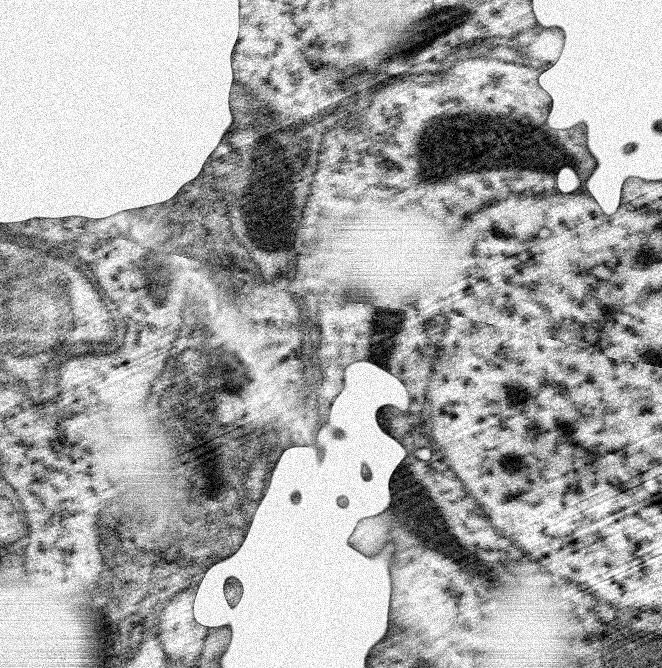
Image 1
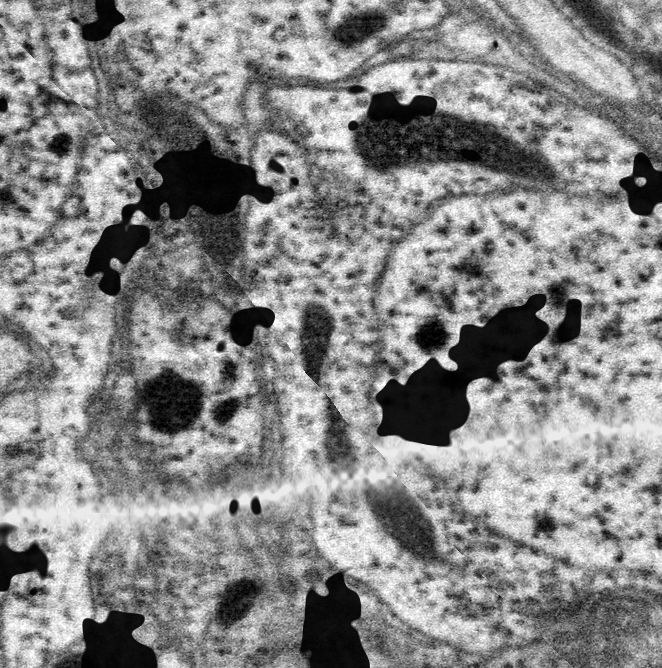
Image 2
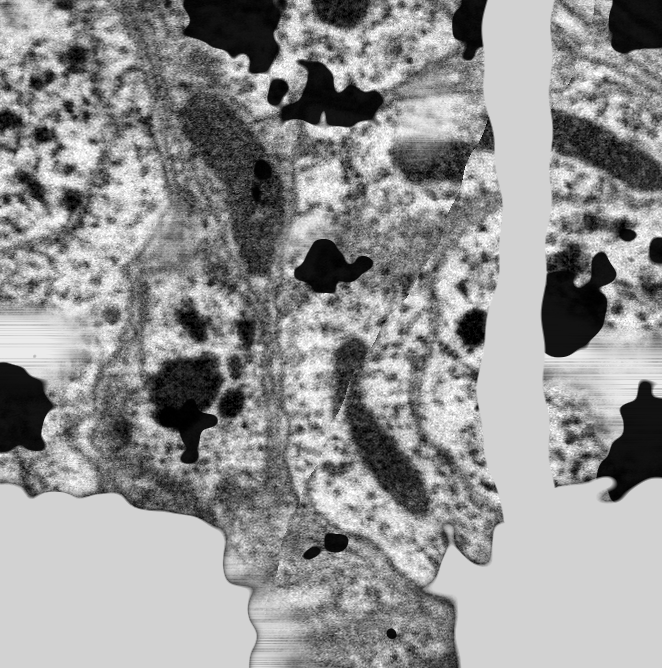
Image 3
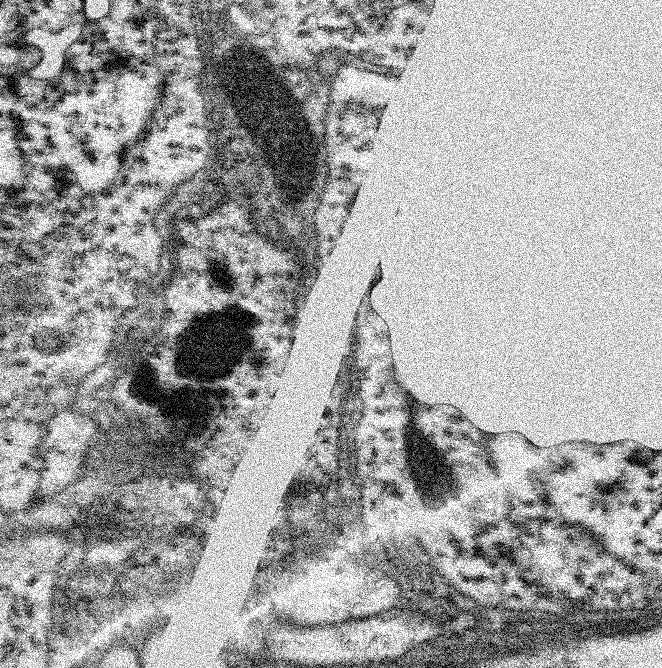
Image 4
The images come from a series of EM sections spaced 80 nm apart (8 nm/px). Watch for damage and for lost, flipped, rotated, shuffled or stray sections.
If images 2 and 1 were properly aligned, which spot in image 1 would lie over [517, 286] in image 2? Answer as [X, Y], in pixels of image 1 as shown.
[565, 298]

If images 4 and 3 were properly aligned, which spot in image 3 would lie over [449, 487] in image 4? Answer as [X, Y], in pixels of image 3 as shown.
[402, 461]

